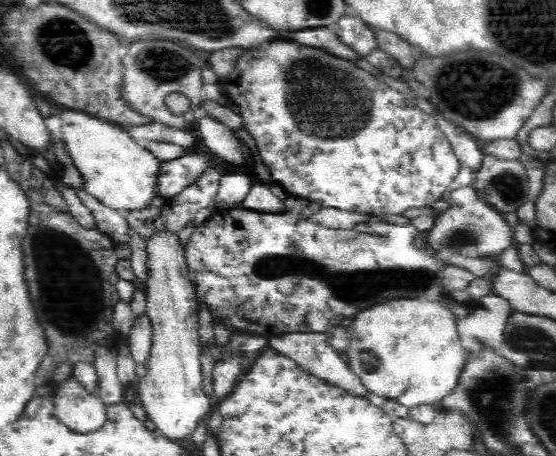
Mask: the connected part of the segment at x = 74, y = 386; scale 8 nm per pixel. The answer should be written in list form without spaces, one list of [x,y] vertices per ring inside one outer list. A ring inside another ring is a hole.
[[[74,376],[58,382],[52,399],[54,414],[64,425],[79,432],[99,430],[105,422],[106,404]]]

